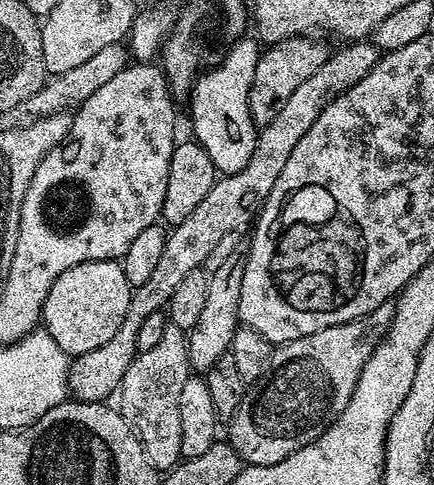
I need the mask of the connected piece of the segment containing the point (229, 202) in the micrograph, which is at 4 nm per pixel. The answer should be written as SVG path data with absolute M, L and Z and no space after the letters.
M368 38L344 42L339 47L337 52L333 51L329 55L326 62L322 62L322 66L318 66L318 70L314 70L314 74L310 74L310 78L306 78L306 82L302 82L302 86L298 86L298 90L294 90L294 94L290 94L290 98L286 98L286 103L282 106L282 110L278 110L274 122L263 125L257 131L254 154L250 154L250 162L246 162L246 166L242 166L242 170L221 175L210 190L210 194L206 194L206 198L202 198L202 202L198 202L198 206L190 214L190 218L186 218L186 222L175 225L168 232L166 246L162 246L162 255L160 255L158 266L150 273L150 279L147 282L142 282L142 286L133 291L130 298L130 310L126 310L126 318L122 322L122 326L118 326L118 334L114 334L114 338L110 338L110 342L106 342L106 346L98 346L98 350L90 350L71 361L70 372L74 377L75 399L104 402L109 399L108 395L111 392L113 395L119 389L130 362L136 357L138 329L142 326L142 321L149 314L164 312L174 290L182 282L182 278L186 278L186 274L197 271L203 266L206 258L210 258L210 250L214 250L214 246L218 246L218 242L222 242L222 238L226 238L226 234L240 230L240 227L248 219L249 223L257 215L264 197L270 194L270 190L274 190L274 182L278 182L278 174L282 174L282 166L286 166L286 161L290 158L290 150L294 150L294 146L298 146L298 138L302 138L302 134L306 134L306 130L310 130L310 126L314 126L318 114L322 114L322 110L332 99L341 96L350 86L354 86L354 82L360 82L380 61L382 55L380 49L375 48L371 39Z

